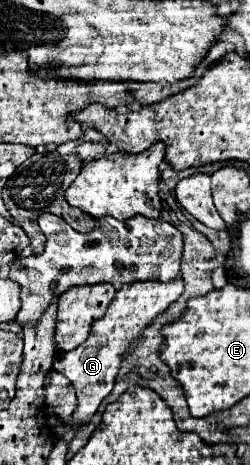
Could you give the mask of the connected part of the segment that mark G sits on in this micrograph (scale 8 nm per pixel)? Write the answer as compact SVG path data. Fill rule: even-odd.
M180 276L174 282L146 280L136 284L124 284L124 288L120 288L112 298L106 314L92 324L88 340L80 344L76 350L60 354L54 360L54 370L64 374L76 390L78 408L74 412L74 420L78 422L78 426L88 422L96 414L100 402L112 392L122 356L136 346L136 338L142 334L142 330L158 314L162 314L182 294L182 290L184 290L184 282Z

